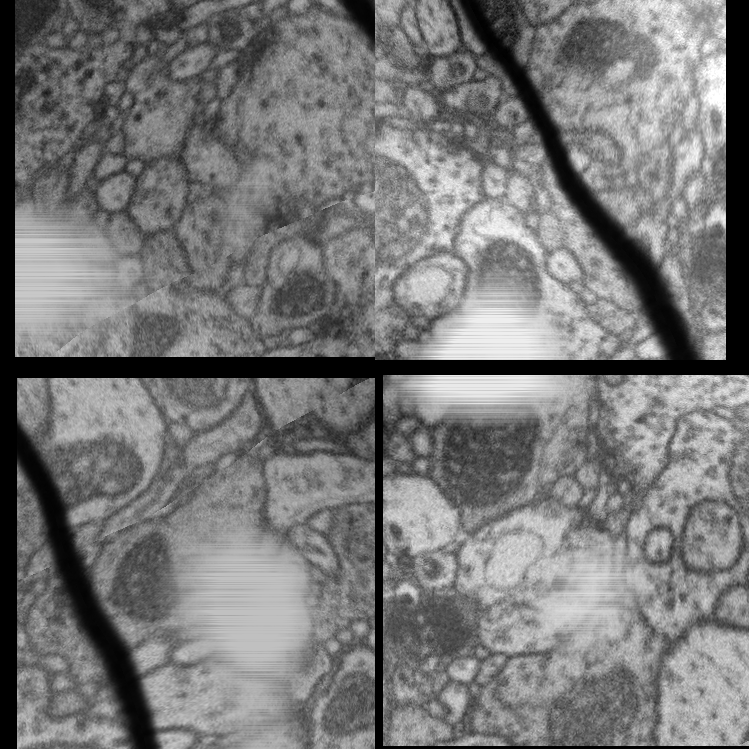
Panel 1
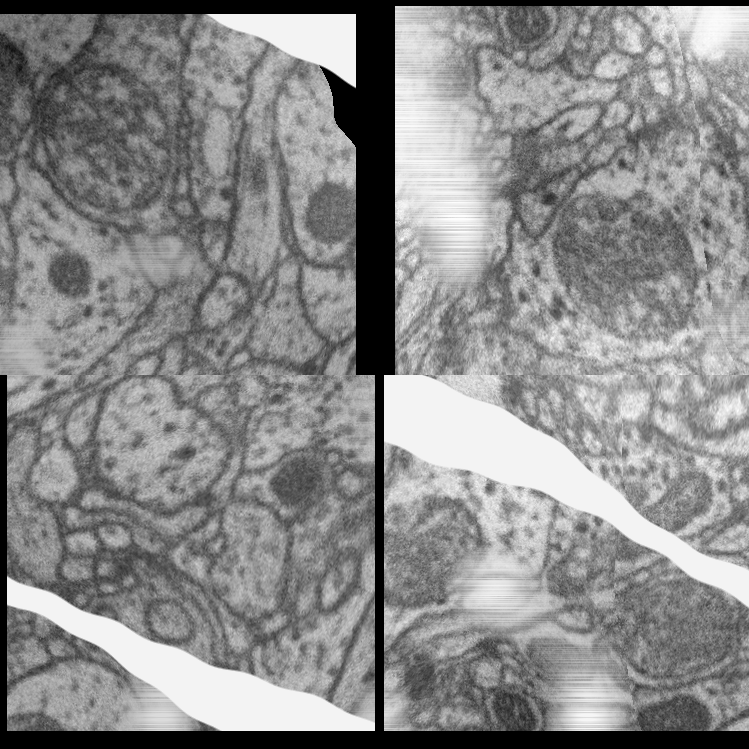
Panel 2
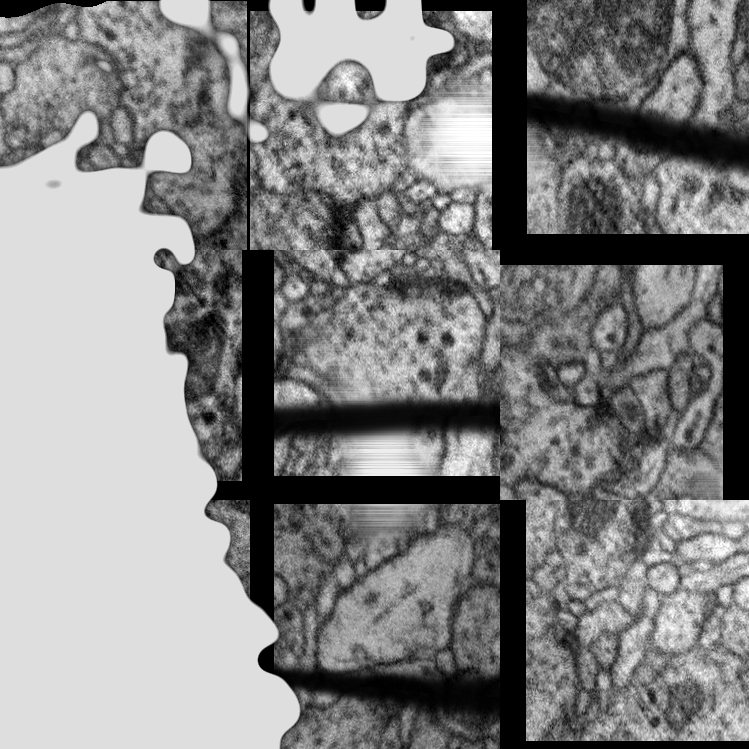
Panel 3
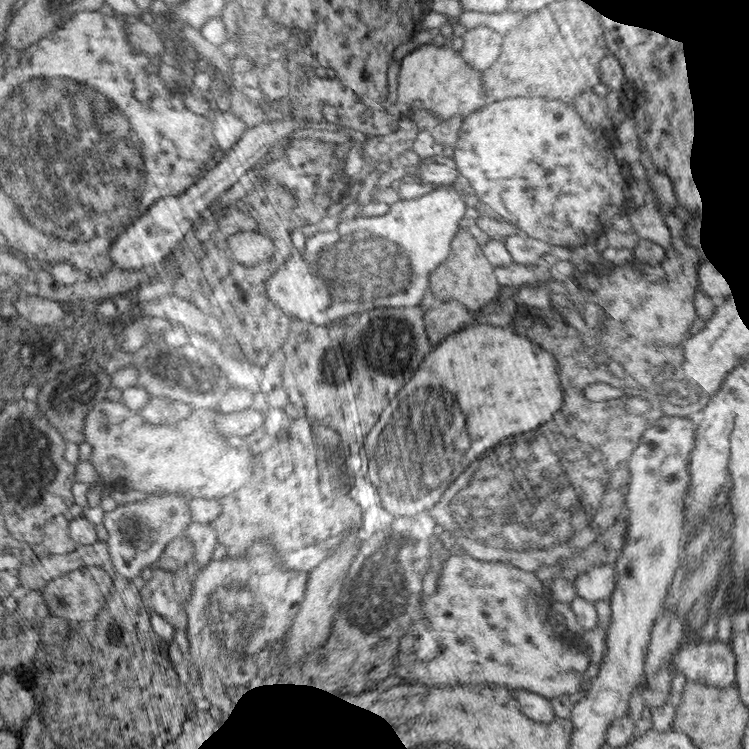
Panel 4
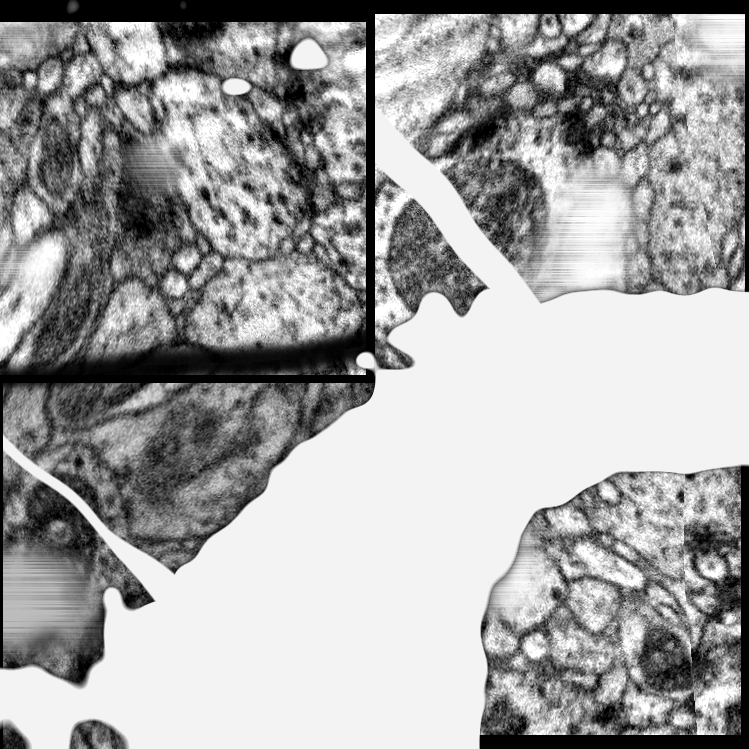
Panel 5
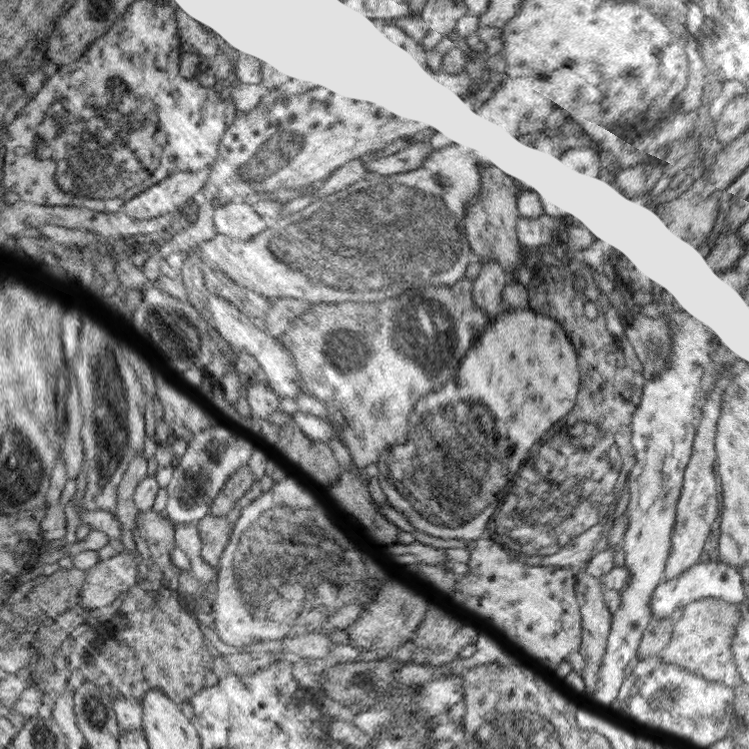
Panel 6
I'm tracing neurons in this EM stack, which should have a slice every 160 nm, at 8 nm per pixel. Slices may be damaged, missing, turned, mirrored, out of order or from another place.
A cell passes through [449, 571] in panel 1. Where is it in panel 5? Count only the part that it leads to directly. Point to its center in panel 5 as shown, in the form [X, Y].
[139, 112]

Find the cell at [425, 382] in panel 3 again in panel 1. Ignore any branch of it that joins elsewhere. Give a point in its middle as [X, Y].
[585, 706]

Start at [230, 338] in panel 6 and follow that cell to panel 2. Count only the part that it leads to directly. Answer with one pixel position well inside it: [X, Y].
[629, 34]

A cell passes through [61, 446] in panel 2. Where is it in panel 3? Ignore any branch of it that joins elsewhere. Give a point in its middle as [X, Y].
[411, 603]

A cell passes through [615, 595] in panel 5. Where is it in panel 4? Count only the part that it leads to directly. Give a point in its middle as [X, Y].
[179, 552]

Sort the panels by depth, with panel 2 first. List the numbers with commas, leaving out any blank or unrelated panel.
2, 6, 4, 3, 5, 1

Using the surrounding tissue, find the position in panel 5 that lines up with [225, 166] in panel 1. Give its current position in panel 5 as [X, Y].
[606, 558]

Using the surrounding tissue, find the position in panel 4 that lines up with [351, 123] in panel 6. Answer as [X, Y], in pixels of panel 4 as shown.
[344, 167]

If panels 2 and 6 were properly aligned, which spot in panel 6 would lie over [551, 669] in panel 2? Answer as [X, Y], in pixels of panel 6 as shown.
[209, 274]

